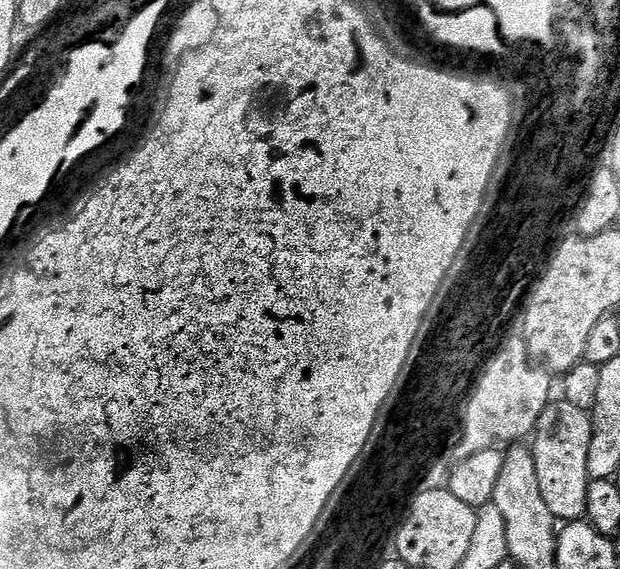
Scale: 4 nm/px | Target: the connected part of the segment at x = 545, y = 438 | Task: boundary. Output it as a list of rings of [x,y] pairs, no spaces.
[[[552,399],[551,403],[541,410],[537,426],[529,440],[533,453],[533,462],[537,462],[537,483],[541,485],[541,498],[549,506],[556,521],[570,522],[584,519],[585,494],[592,478],[589,474],[589,442],[593,438],[591,418],[585,410],[577,410],[568,400]]]

